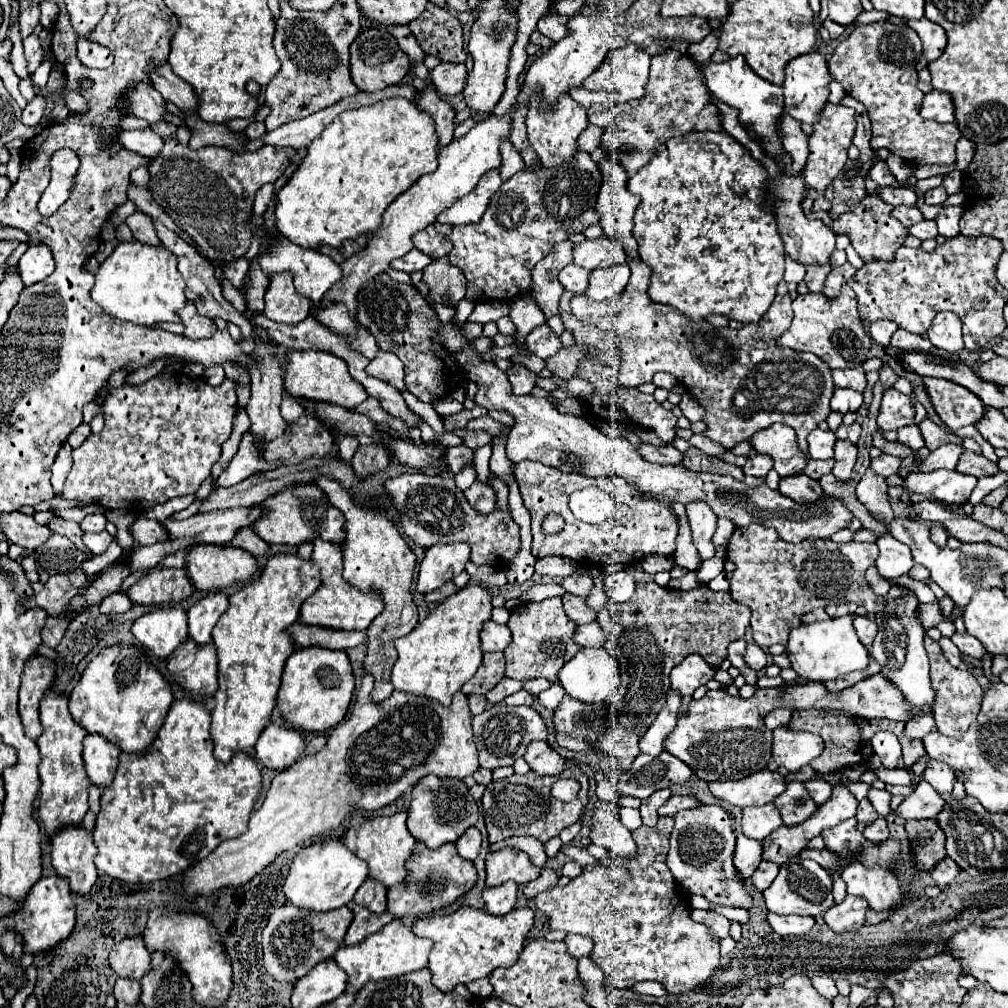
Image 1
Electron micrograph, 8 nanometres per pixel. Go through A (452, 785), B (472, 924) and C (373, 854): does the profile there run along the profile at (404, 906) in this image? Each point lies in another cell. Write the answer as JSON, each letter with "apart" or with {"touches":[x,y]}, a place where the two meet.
{"A":{"touches":[433,848]},"B":{"touches":[423,915]},"C":{"touches":[407,867]}}

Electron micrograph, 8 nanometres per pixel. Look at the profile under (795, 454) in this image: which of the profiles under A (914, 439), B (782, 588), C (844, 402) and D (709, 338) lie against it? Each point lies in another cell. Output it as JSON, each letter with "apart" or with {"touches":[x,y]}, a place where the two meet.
{"A":"apart","B":"apart","C":"apart","D":{"touches":[786,425]}}

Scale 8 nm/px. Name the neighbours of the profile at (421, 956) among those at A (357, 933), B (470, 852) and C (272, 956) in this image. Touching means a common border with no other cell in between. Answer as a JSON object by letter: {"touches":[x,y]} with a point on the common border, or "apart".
{"A":{"touches":[370,933]},"B":"apart","C":{"touches":[336,950]}}

